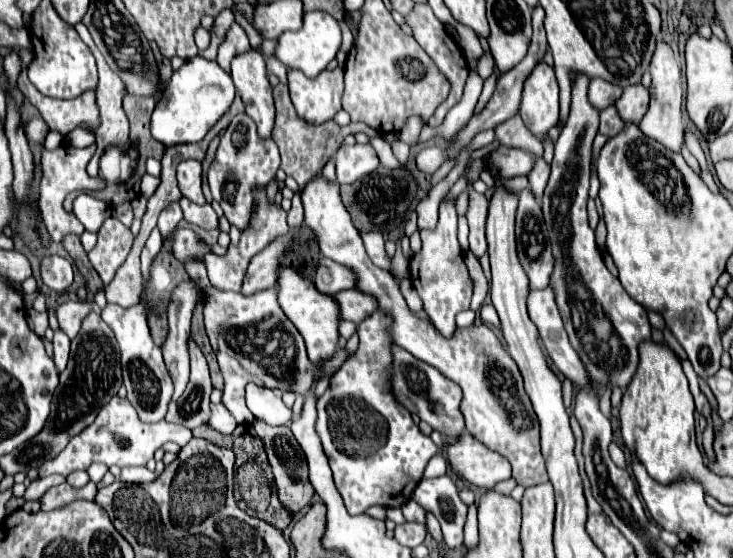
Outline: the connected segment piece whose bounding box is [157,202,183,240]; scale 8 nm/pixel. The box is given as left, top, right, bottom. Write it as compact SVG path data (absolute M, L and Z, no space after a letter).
M179 202L169 204L169 206L161 212L157 226L159 226L159 230L161 230L163 240L169 238L169 234L177 228L177 224L179 224L181 220L183 220L183 212L181 212L181 208L179 208Z

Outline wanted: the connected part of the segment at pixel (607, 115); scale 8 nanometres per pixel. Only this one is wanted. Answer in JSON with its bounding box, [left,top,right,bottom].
[599,106,627,136]

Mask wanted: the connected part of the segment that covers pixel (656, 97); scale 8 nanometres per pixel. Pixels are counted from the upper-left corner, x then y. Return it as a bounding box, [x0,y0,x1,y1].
[639,42,685,154]

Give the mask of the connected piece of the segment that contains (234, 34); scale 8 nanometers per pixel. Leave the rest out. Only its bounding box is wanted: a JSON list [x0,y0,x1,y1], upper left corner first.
[217,22,249,72]

